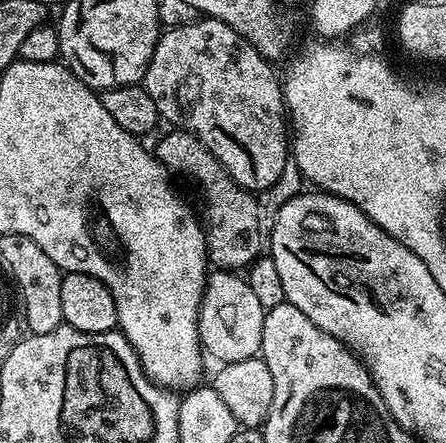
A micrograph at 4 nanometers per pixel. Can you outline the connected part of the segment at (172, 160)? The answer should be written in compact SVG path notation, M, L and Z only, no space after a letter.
M171 129L168 132L168 135L161 136L159 144L153 147L153 154L163 162L168 172L176 176L184 175L199 186L199 191L203 194L203 203L207 206L205 230L208 260L216 268L232 273L250 267L260 258L262 251L259 250L262 247L264 250L265 247L265 227L259 224L261 212L258 198L241 185L237 185L237 181L229 177L221 161L217 161L217 157L213 157L213 153L209 153L209 149L205 149L205 145L201 145L201 141L197 141L195 135L182 129Z

